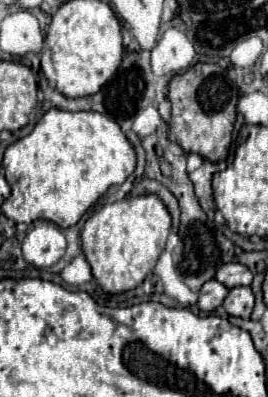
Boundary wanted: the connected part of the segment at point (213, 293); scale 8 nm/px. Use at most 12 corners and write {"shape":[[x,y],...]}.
{"shape":[[210,279],[200,289],[198,307],[202,311],[214,311],[228,287]]}

